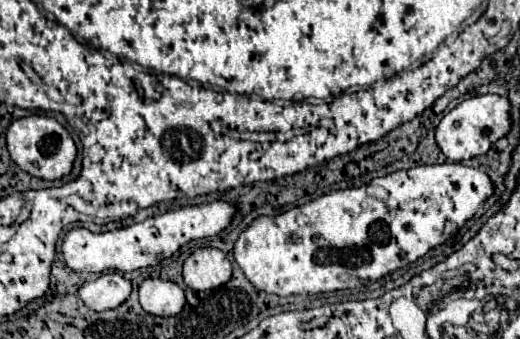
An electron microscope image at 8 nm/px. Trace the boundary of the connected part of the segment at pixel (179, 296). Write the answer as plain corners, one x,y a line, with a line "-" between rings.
146,278
140,284
140,304
152,316
176,316
186,304
184,290
160,278

